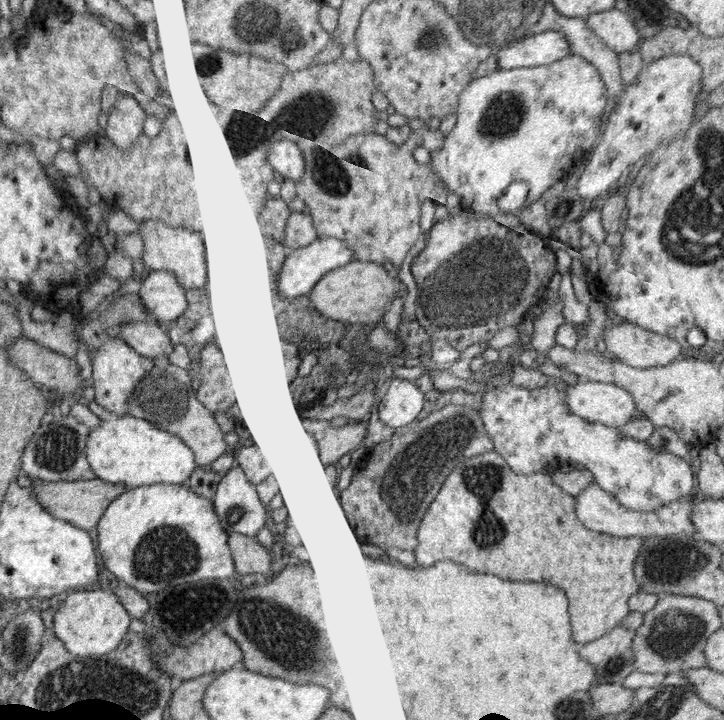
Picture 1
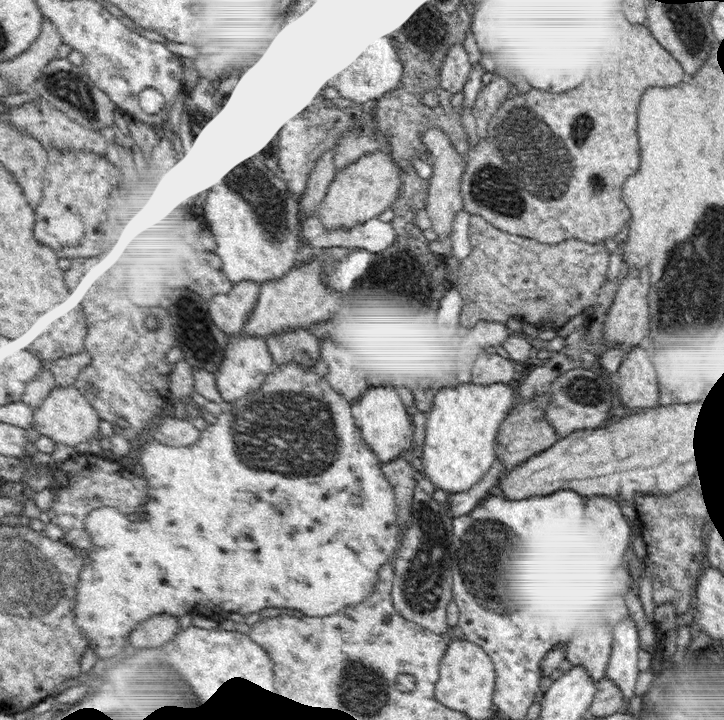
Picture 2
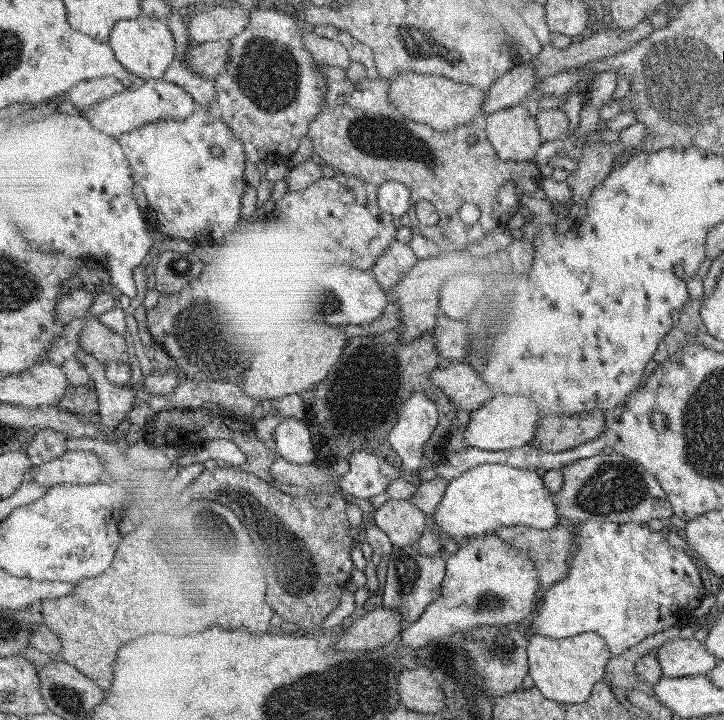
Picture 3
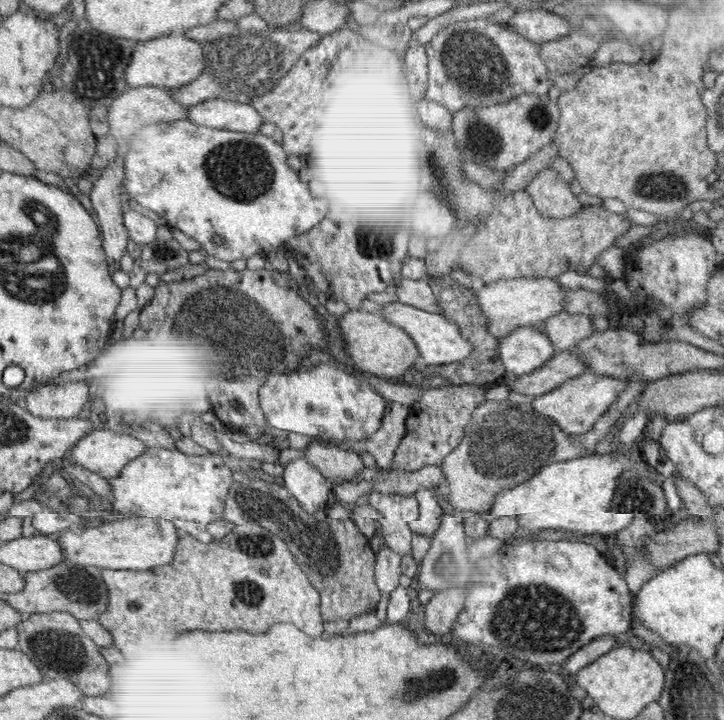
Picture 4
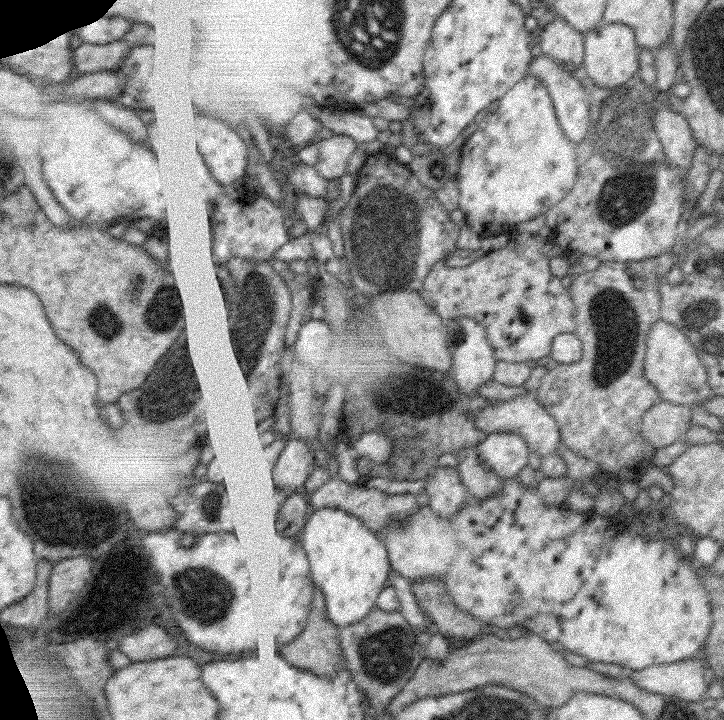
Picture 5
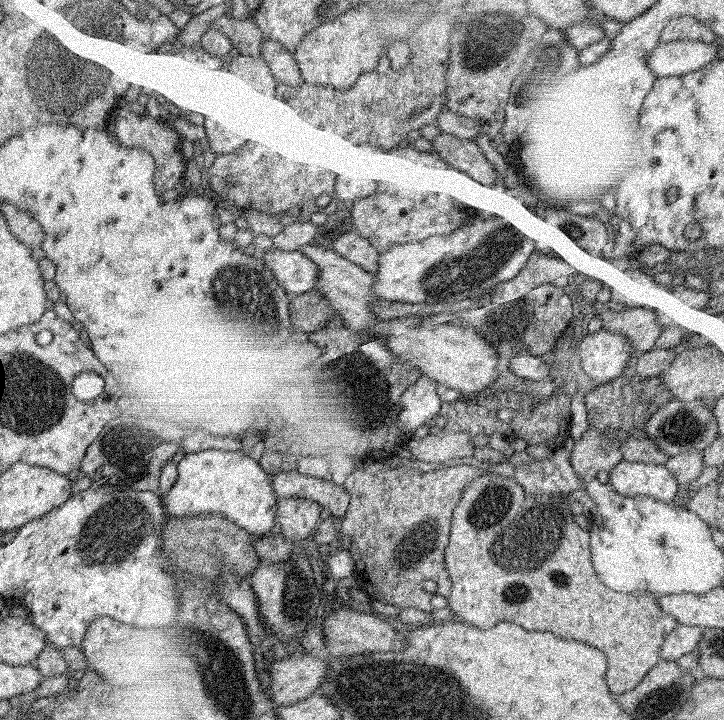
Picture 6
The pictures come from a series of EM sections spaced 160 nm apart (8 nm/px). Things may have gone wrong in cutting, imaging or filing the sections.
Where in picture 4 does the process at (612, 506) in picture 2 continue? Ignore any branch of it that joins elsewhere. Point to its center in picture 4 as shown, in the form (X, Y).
(627, 682)

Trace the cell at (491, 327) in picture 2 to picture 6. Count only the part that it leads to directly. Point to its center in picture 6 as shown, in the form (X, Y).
(293, 484)

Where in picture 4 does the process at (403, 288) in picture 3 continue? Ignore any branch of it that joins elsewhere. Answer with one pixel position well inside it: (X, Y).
(513, 304)

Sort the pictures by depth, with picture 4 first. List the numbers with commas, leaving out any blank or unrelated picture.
4, 1, 5, 3, 6, 2

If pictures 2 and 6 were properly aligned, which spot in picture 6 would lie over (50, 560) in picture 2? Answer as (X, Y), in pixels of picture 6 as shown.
(99, 104)

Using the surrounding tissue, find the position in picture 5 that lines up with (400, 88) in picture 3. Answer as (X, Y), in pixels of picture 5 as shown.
(662, 306)

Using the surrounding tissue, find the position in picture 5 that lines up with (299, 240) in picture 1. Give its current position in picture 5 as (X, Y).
(507, 386)

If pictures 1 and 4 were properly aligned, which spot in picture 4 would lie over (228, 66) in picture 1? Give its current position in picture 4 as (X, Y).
(500, 106)

